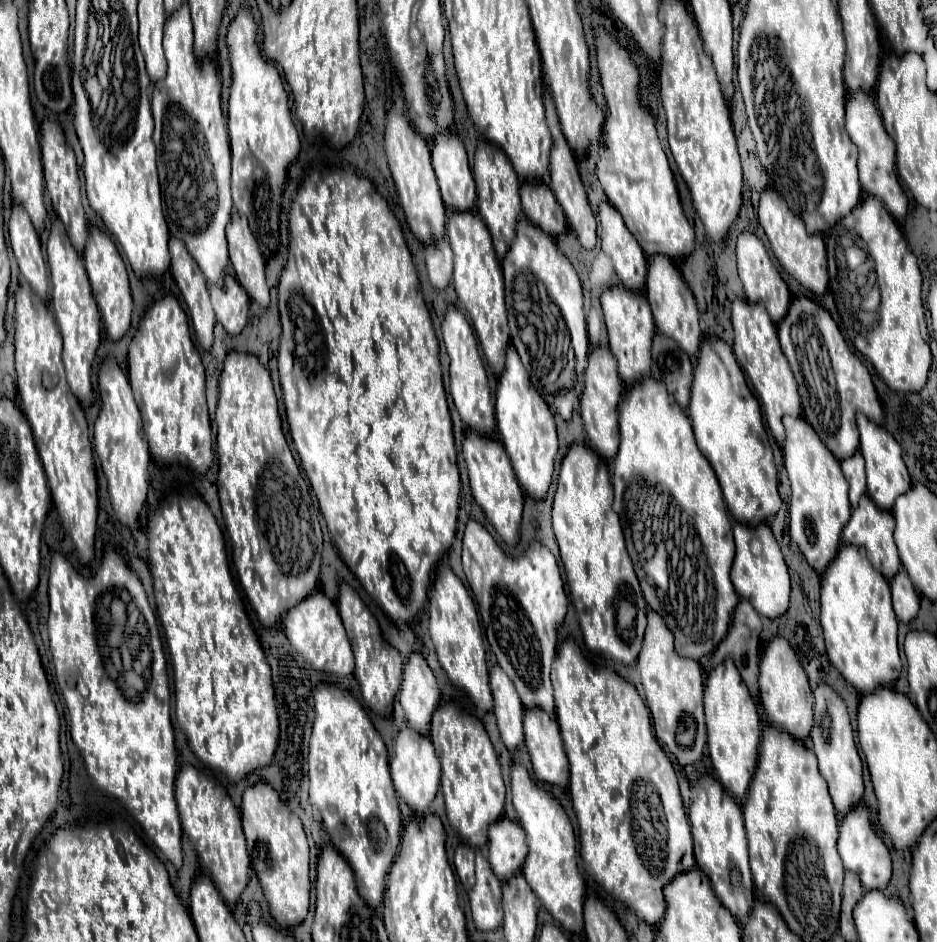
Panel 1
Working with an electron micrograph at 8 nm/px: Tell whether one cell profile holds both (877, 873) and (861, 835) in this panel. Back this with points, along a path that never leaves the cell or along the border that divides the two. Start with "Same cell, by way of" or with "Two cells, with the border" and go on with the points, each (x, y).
Same cell, by way of (872, 859)

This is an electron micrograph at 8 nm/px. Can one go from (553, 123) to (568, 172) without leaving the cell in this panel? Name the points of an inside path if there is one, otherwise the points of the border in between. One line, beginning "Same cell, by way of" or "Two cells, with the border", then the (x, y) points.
Same cell, by way of (562, 150)

